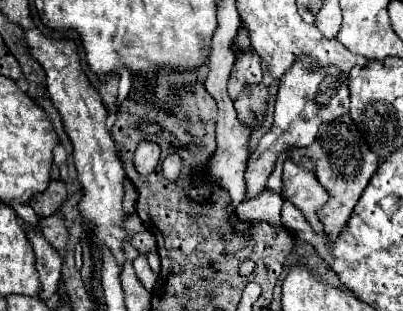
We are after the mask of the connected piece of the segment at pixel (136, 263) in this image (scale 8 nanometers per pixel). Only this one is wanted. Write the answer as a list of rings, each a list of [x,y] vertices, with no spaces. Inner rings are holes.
[[[139,254],[139,256],[133,260],[133,268],[135,268],[135,272],[137,272],[139,282],[151,292],[153,286],[155,286],[155,282],[157,282],[157,274],[149,268],[147,256],[145,256],[145,254]]]

